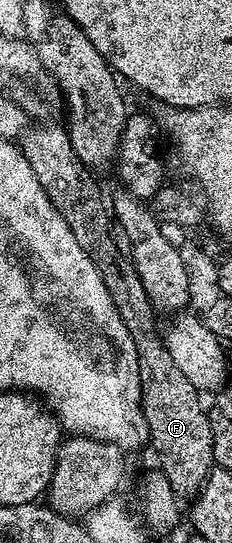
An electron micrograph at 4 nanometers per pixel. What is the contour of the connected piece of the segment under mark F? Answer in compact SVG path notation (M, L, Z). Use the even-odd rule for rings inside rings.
M57 123L34 124L20 138L19 148L24 153L27 163L31 163L31 171L35 171L35 179L39 179L39 183L47 191L51 203L59 211L59 215L63 215L63 219L67 219L67 227L71 227L71 235L75 235L75 239L79 239L79 247L83 247L83 251L87 251L87 255L91 255L95 267L99 267L99 271L103 275L103 283L107 283L107 291L111 291L111 299L115 303L123 323L127 323L127 329L131 331L139 359L141 406L145 411L149 427L148 444L153 445L154 451L157 452L157 461L161 464L158 465L160 472L165 474L174 493L178 498L192 499L196 497L202 483L207 479L210 469L215 465L209 413L201 410L202 394L191 383L191 379L187 379L187 375L183 375L183 371L179 371L175 359L171 359L171 353L165 346L162 330L157 330L156 315L158 316L158 314L155 312L154 303L147 295L132 260L119 255L119 247L115 247L115 239L111 239L113 230L111 213L107 208L107 197L101 194L100 183L93 178L96 177L94 170L90 169L88 165L84 165L79 159L79 155L75 155L75 147L71 147L68 128L61 126L60 129Z

